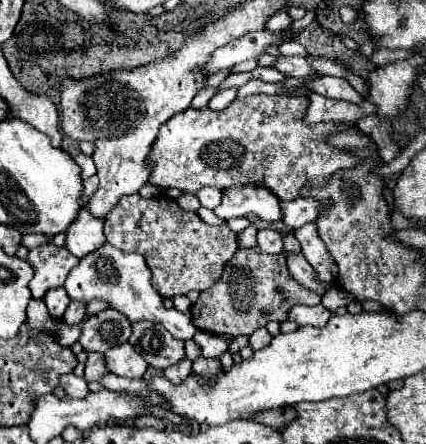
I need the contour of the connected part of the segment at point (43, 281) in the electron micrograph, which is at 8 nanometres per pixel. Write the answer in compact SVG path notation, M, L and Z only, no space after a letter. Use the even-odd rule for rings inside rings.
M42 244L36 250L28 252L26 262L30 262L30 266L34 268L34 278L30 280L32 298L42 300L48 290L64 286L70 270L78 264L78 258L72 256L66 248Z

